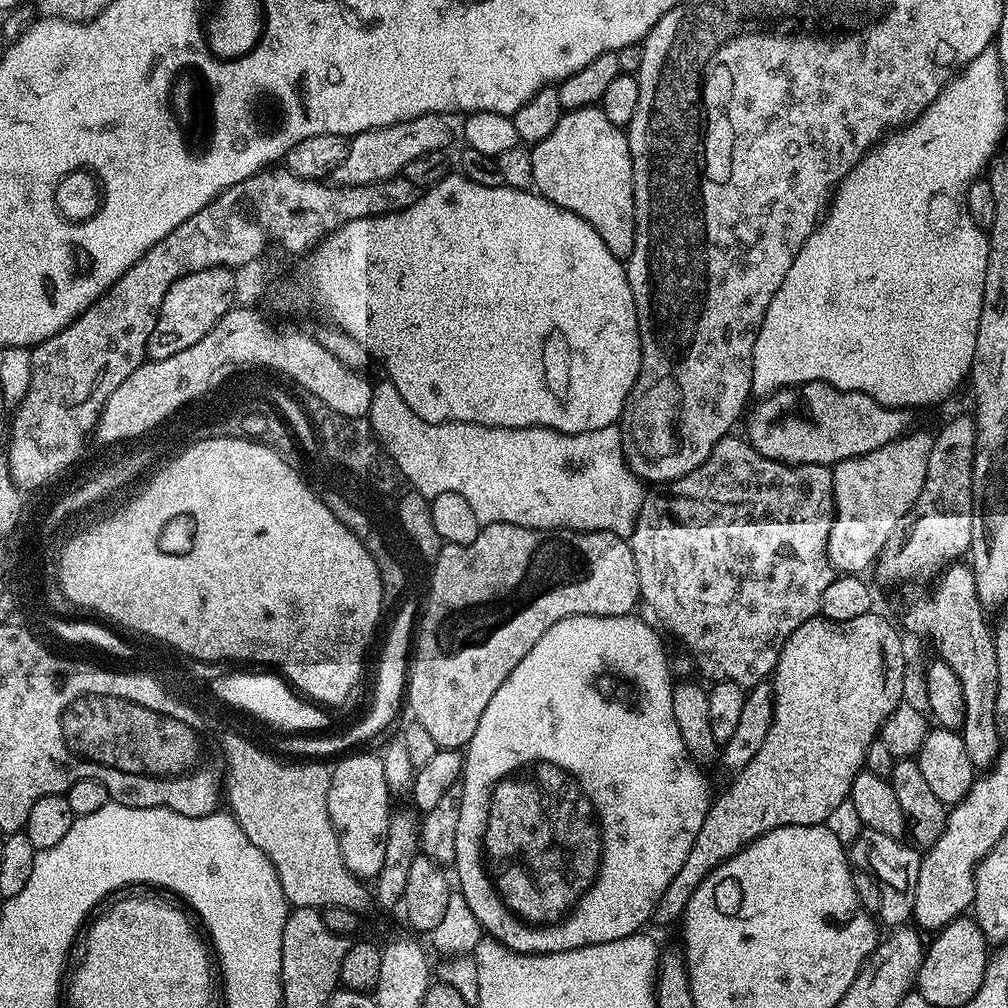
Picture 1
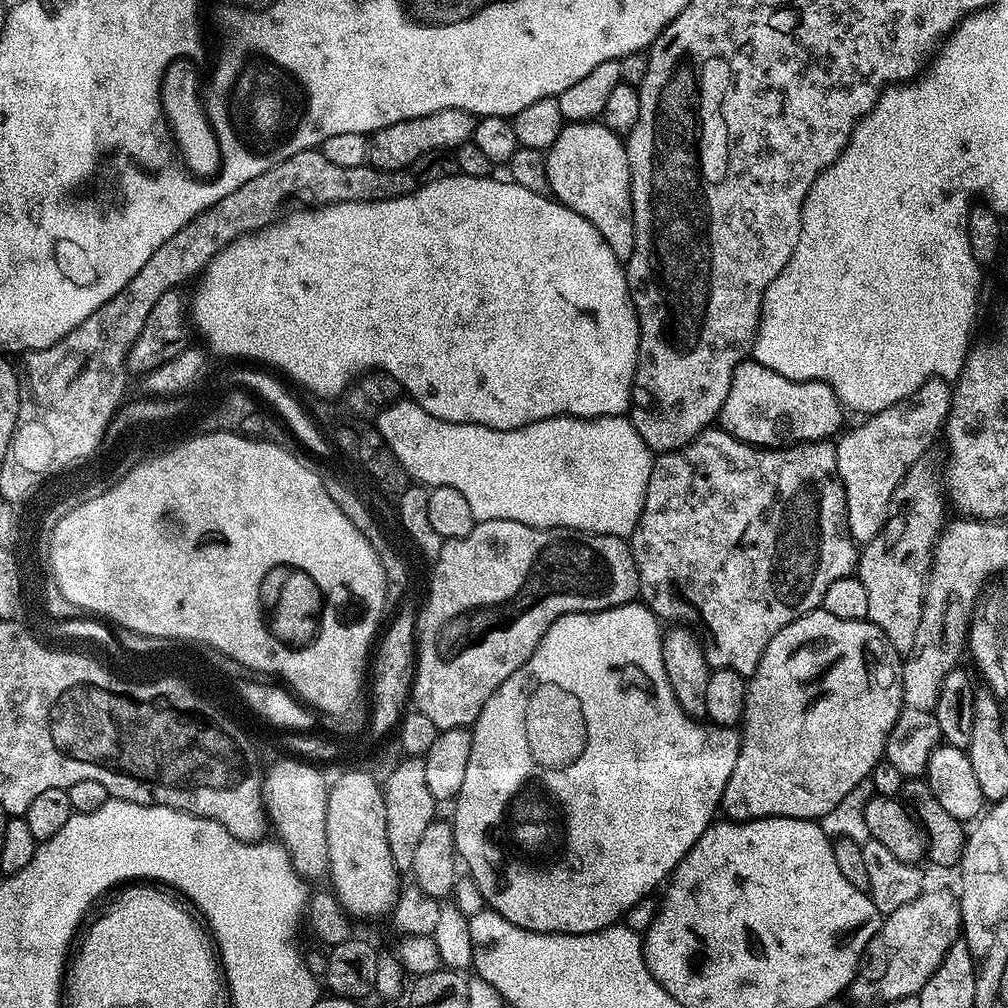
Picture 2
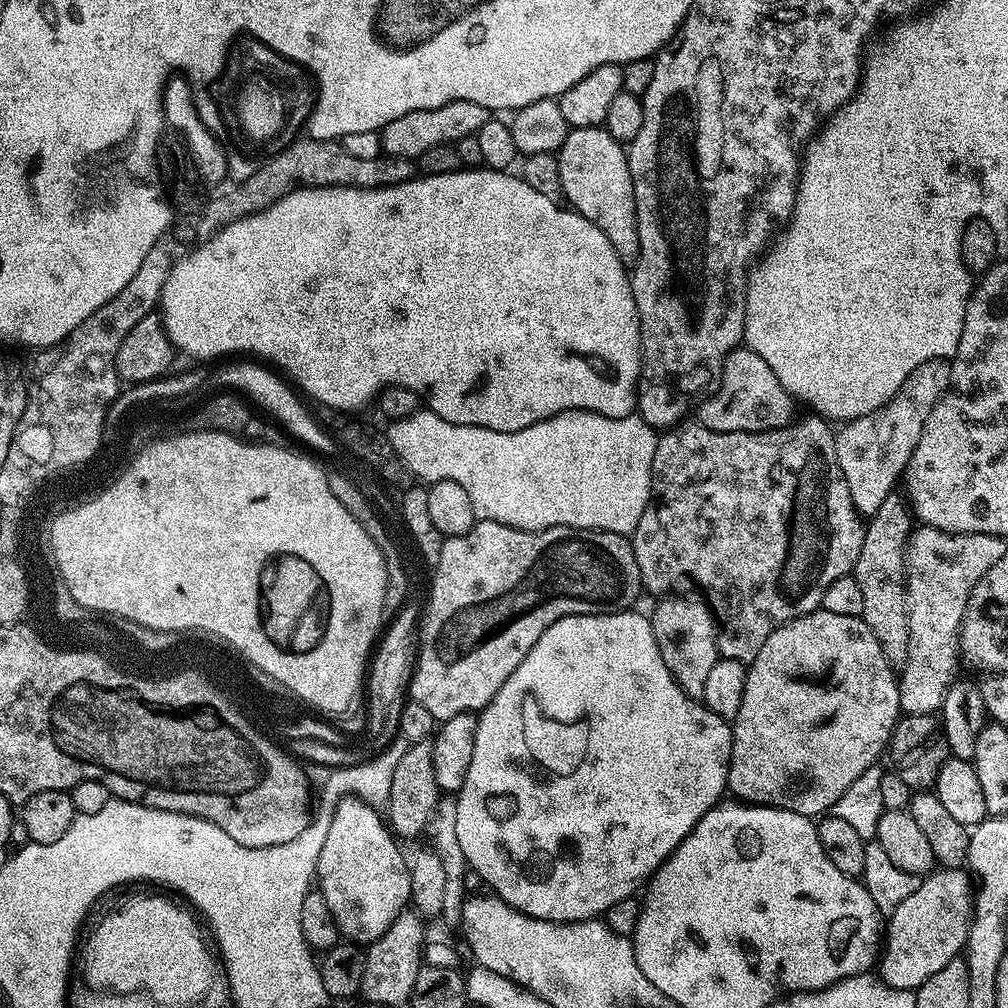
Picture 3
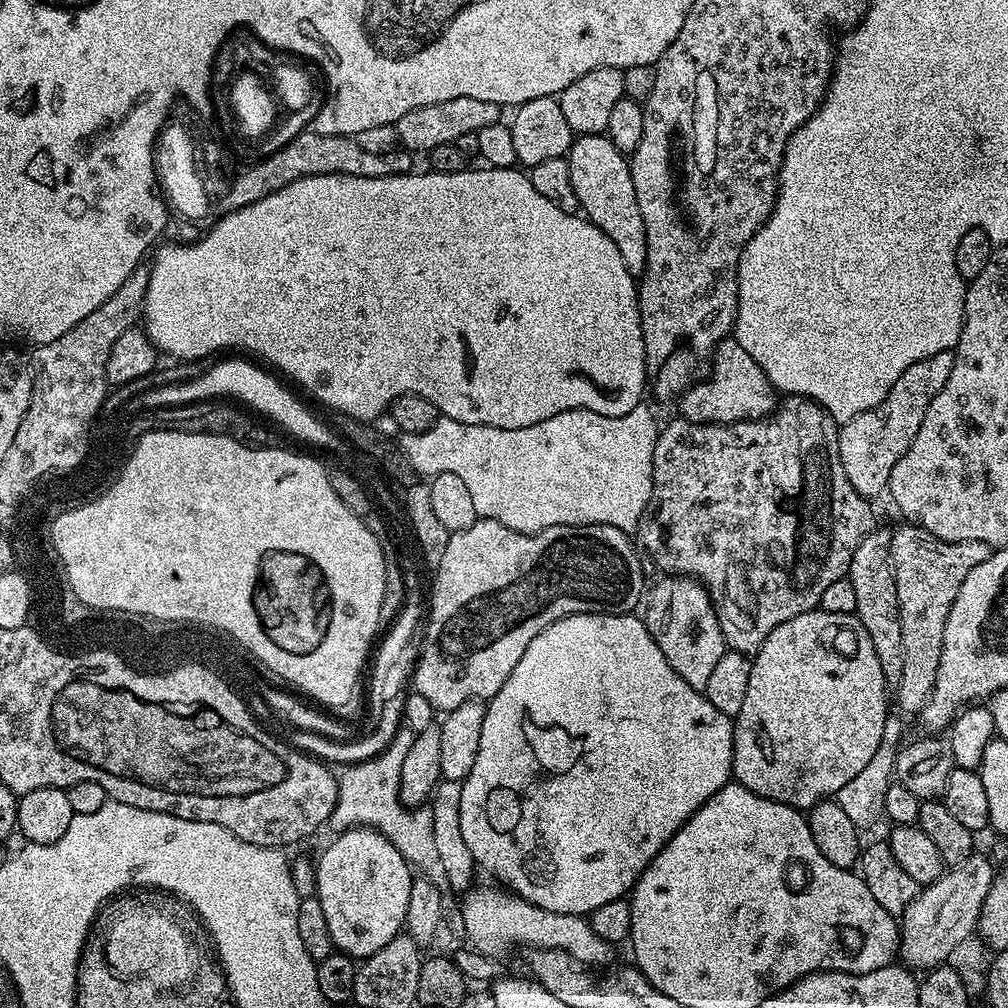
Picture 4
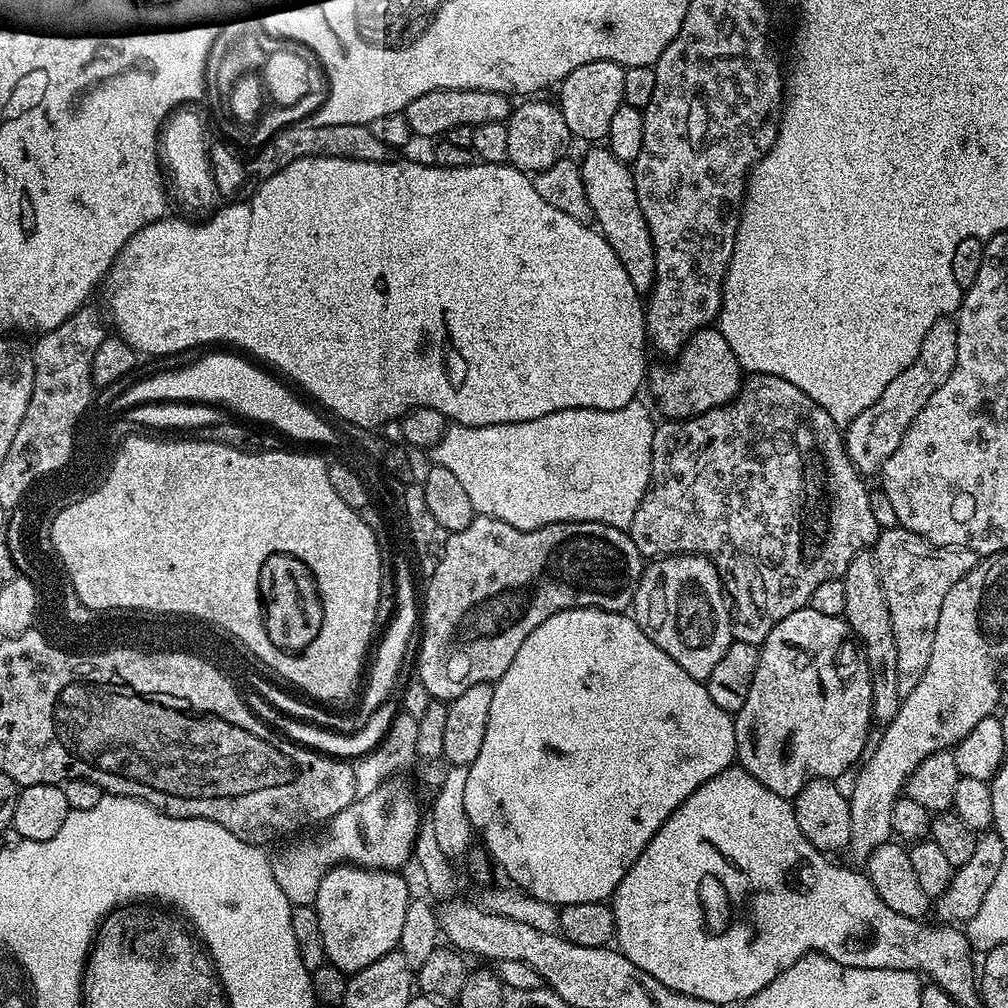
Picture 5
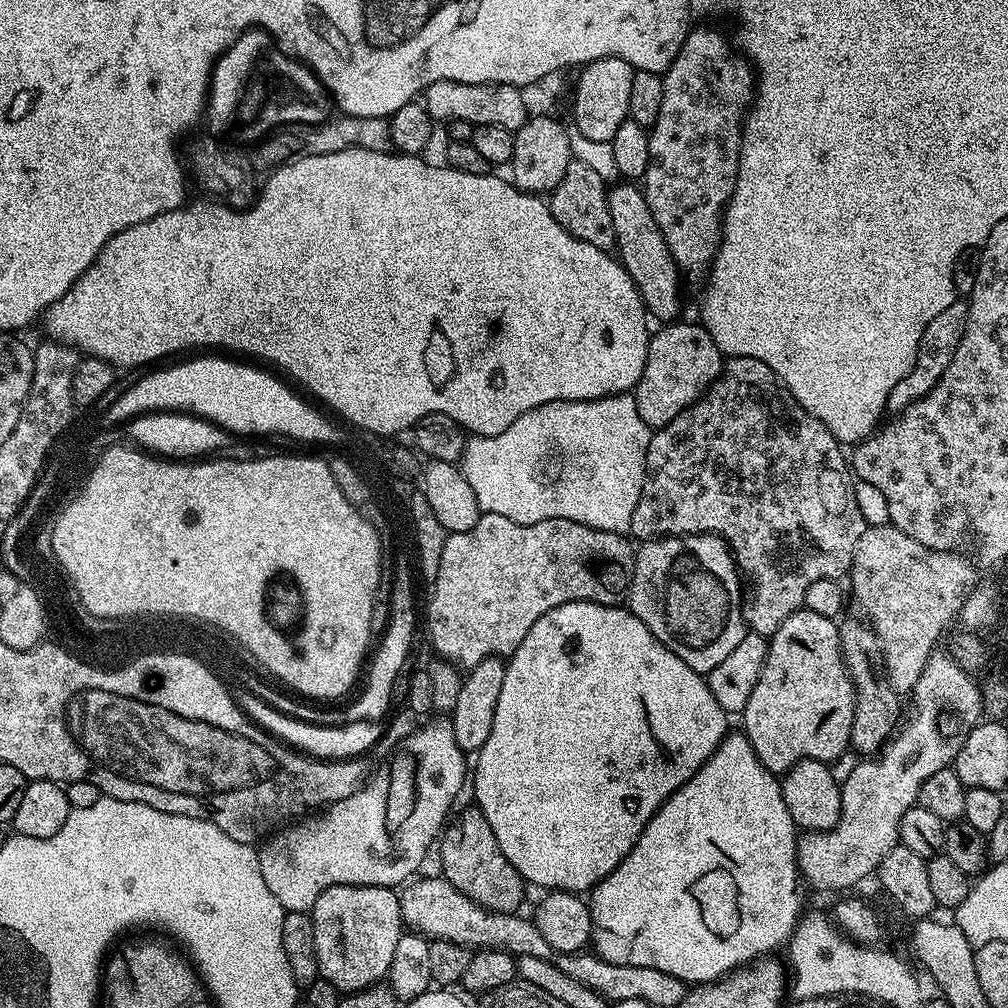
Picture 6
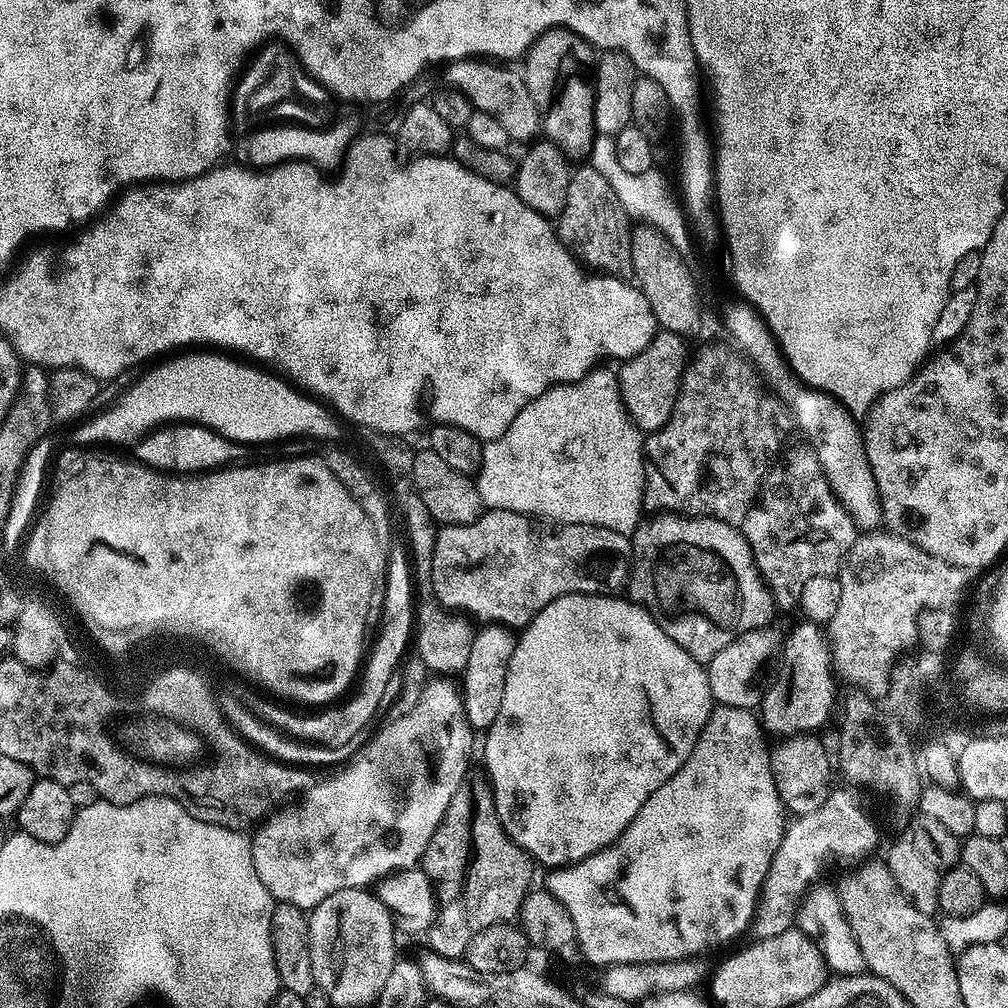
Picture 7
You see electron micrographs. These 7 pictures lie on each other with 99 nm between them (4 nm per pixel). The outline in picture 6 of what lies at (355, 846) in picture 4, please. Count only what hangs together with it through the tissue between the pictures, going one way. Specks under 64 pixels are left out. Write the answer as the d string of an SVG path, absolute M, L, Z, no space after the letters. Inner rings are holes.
M335 884L317 898L310 915L314 922L314 946L323 980L333 984L341 994L347 994L379 985L387 977L394 949L402 934L400 897L393 889L361 884Z

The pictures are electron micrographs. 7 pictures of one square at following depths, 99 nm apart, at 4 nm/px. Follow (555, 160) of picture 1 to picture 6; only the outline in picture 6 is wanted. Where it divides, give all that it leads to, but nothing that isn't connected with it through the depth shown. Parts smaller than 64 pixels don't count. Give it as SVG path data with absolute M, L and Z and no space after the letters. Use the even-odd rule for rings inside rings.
M620 182L609 187L608 201L610 218L614 218L615 251L620 263L630 274L649 317L653 321L660 320L656 322L675 321L680 312L682 273L666 246L666 238L662 238L662 230L658 230L658 222L654 222L654 214L650 214L643 191L635 183Z

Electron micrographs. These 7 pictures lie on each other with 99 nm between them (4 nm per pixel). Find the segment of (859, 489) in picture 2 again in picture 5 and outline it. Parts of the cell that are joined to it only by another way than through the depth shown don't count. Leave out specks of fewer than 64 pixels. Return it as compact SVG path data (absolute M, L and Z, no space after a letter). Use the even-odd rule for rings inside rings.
M945 318L934 322L930 330L926 332L926 338L922 338L922 350L918 350L918 358L882 390L882 398L874 402L874 406L869 406L858 414L846 425L843 433L844 449L848 451L853 466L857 472L865 478L875 477L879 473L881 466L898 450L898 442L910 430L910 422L922 414L922 406L930 402L934 390L950 378L950 370L954 370L954 362L958 362L958 338L956 337L956 321L952 318Z

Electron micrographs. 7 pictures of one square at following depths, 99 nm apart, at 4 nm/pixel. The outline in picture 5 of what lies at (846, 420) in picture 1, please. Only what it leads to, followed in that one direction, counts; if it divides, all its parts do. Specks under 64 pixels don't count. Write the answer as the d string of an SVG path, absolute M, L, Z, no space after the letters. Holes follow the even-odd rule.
M709 326L698 330L675 359L664 364L651 369L650 388L652 384L652 396L664 415L661 417L668 420L687 420L690 416L700 416L728 404L740 393L742 369L738 358L734 358L734 350L730 350L726 338L722 338L719 327Z

